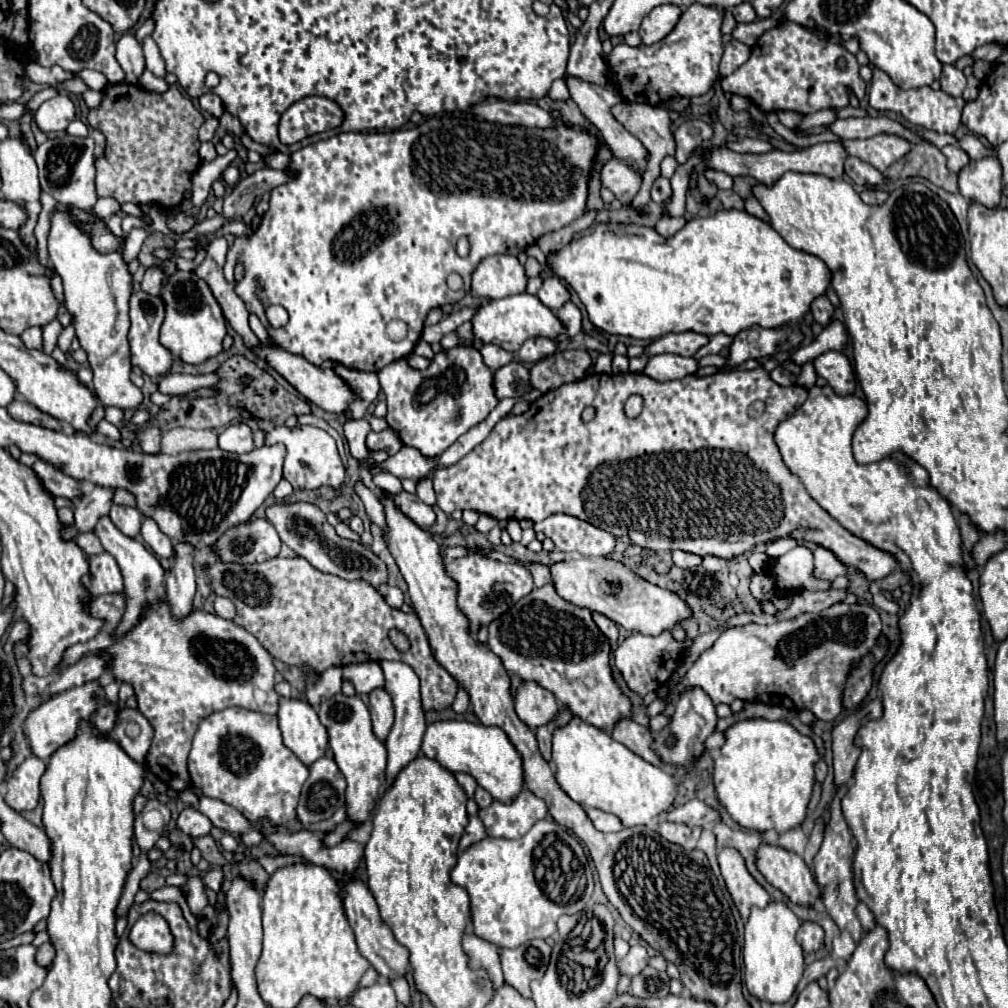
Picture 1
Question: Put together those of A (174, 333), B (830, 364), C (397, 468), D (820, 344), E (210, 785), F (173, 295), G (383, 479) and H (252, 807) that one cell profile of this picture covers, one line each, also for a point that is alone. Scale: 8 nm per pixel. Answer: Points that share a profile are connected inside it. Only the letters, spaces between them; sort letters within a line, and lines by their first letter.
A F
B
C
D
E H
G

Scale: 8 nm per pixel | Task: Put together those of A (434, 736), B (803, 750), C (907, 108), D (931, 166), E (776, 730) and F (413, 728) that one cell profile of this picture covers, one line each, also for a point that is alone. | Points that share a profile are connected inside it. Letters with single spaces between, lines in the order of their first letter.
A
B E
C
D
F

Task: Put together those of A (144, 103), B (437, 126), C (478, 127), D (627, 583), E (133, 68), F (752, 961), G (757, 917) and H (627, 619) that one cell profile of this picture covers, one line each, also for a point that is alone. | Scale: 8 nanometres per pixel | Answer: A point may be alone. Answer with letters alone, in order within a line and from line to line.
A
B C
D H
E
F G

